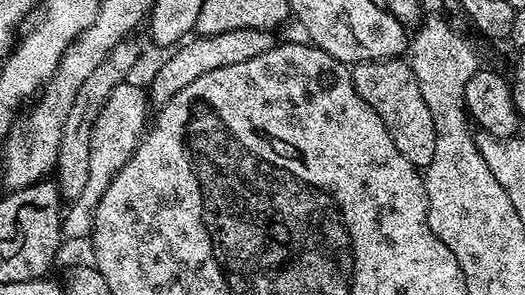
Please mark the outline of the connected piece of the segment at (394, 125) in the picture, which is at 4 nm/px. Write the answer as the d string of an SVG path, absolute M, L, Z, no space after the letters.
M385 59L382 61L366 61L352 69L352 86L378 111L382 123L386 123L386 131L394 139L398 151L410 159L417 167L427 167L430 159L434 159L434 119L430 115L430 107L426 107L426 99L422 99L422 91L418 87L418 79L414 79L411 64L404 59Z

